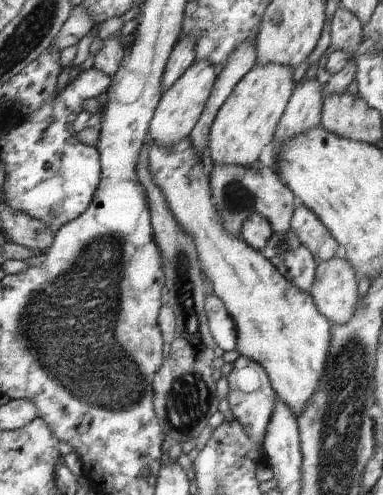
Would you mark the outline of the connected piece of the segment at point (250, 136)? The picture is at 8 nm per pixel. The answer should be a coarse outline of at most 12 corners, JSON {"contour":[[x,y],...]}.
{"contour":[[255,65],[211,126],[213,165],[249,167],[274,140],[293,69]]}

